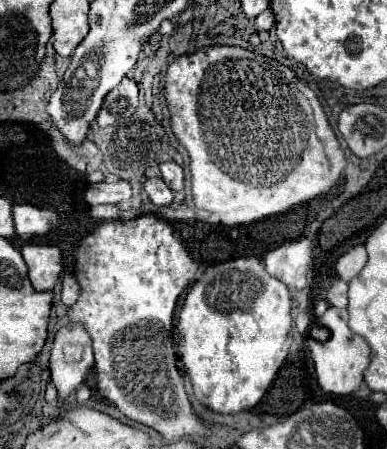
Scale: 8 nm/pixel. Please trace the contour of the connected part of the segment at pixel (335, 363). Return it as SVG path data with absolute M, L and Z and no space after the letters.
M330 306L324 316L316 318L316 324L330 330L330 338L326 342L318 342L314 338L308 340L310 356L316 366L316 378L318 378L320 388L328 394L338 394L338 396L356 392L362 384L362 372L366 370L366 366L370 362L370 348L366 344L366 340L348 328L348 312L346 310L338 310L338 308Z

